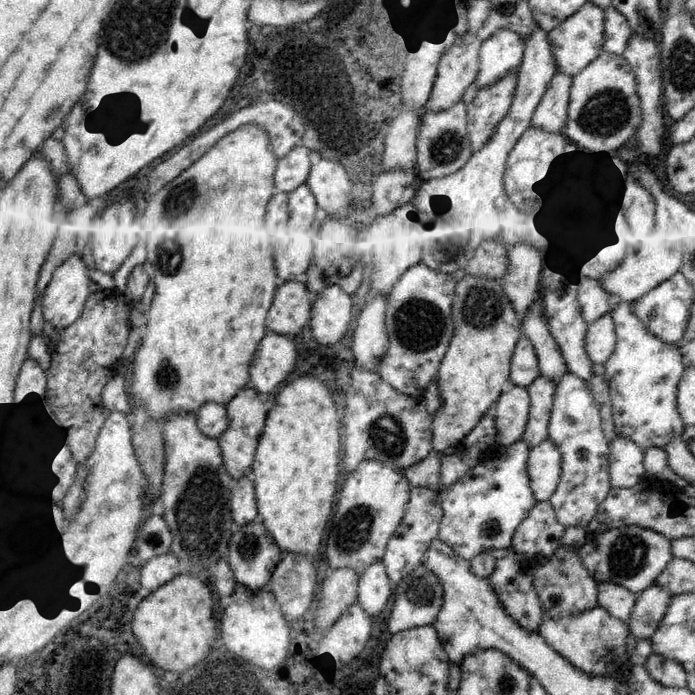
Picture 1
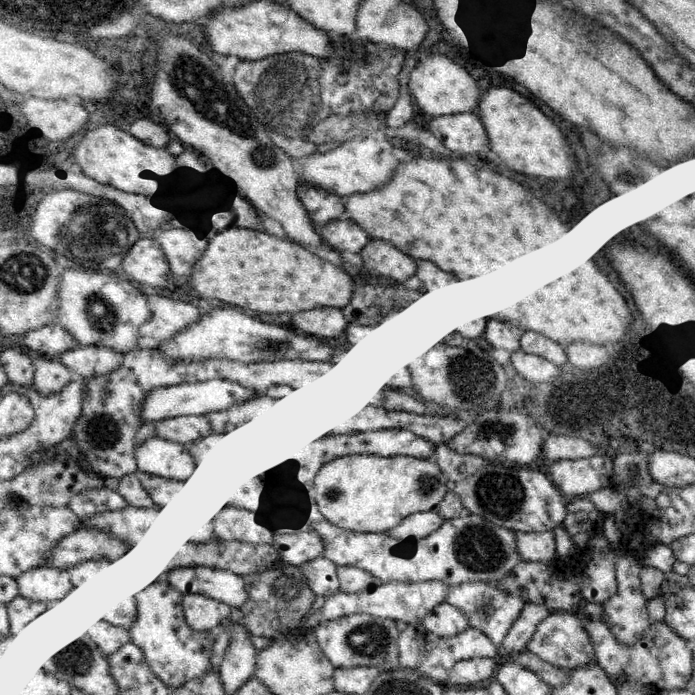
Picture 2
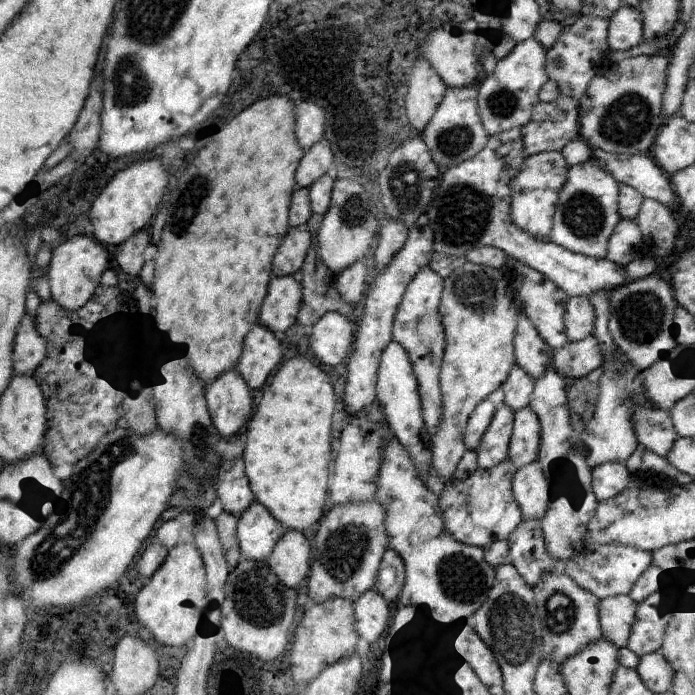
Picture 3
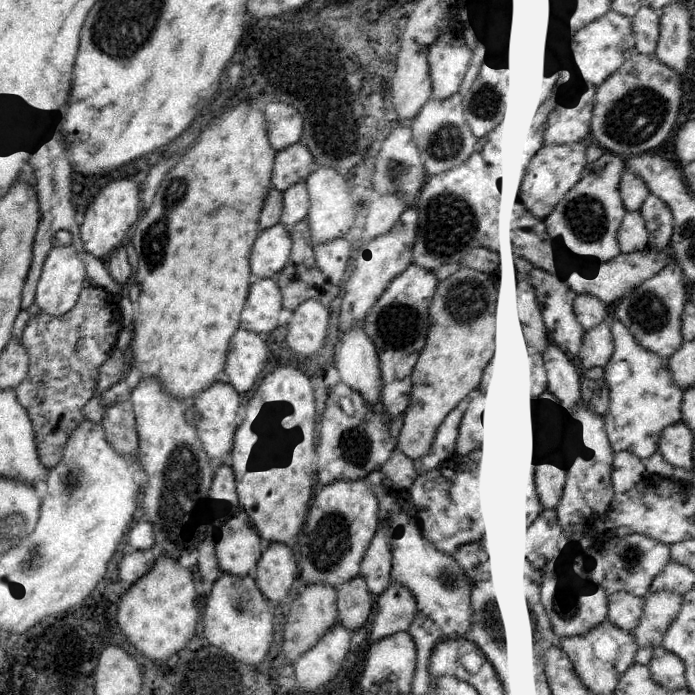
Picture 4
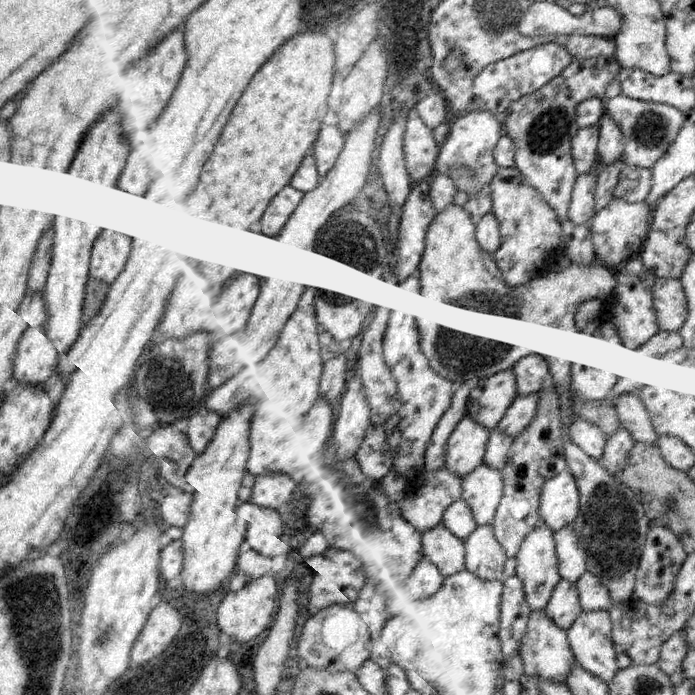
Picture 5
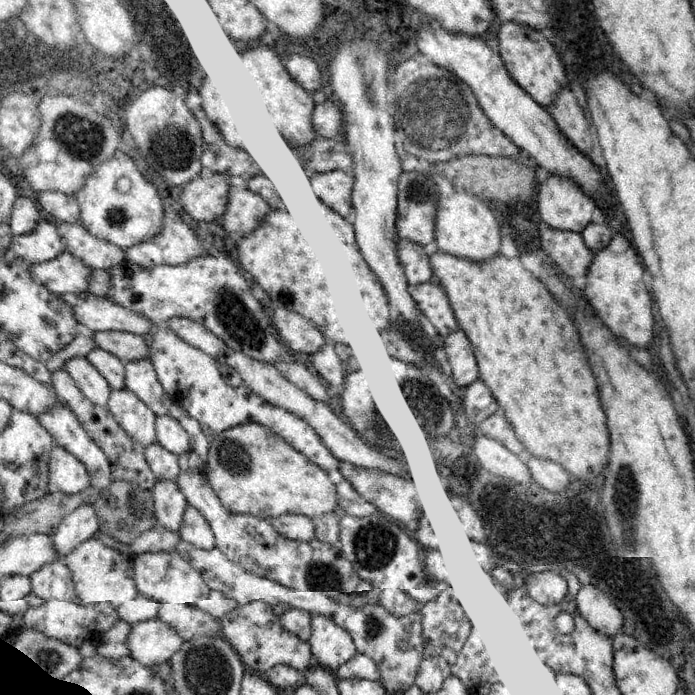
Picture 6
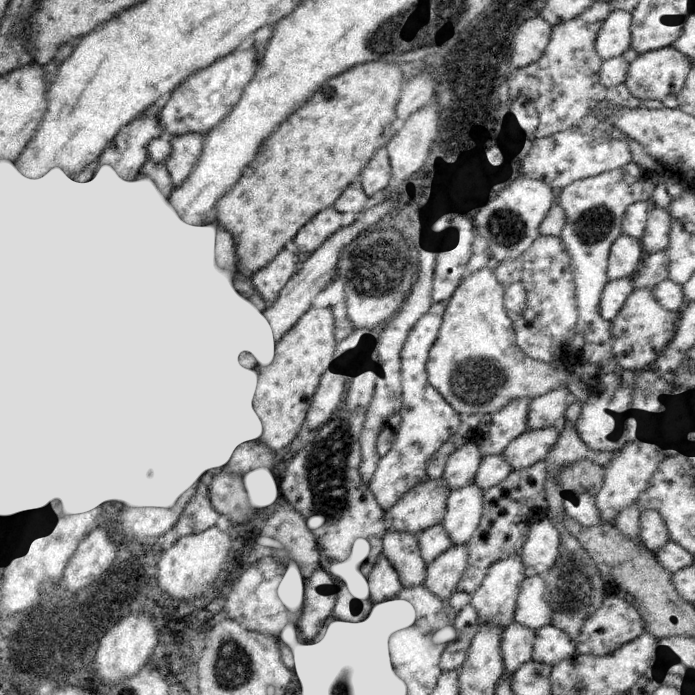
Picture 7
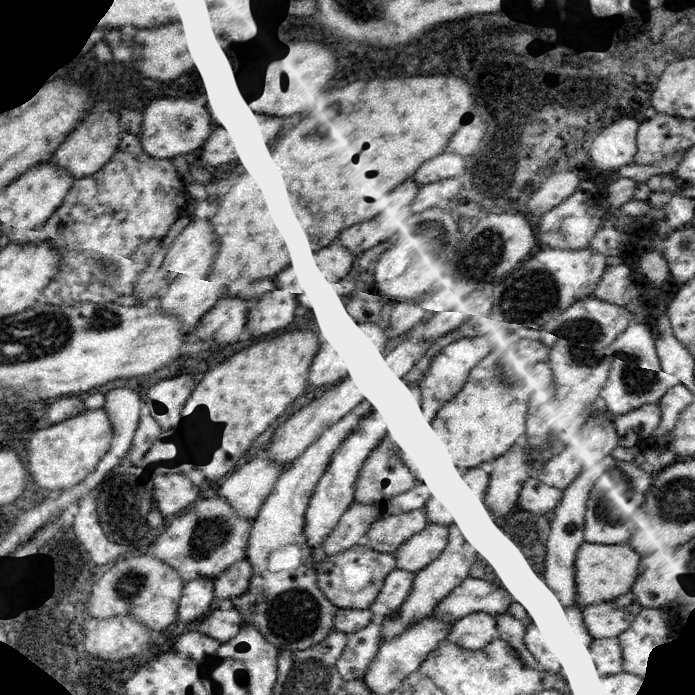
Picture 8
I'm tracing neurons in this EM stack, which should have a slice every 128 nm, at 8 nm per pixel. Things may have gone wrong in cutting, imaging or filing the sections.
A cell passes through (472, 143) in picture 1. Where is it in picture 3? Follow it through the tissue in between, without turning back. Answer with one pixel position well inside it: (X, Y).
(505, 98)

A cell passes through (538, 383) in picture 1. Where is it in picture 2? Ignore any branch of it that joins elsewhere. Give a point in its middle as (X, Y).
(232, 524)

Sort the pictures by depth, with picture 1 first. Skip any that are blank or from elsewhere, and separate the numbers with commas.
1, 4, 3, 8, 2, 6, 7, 5

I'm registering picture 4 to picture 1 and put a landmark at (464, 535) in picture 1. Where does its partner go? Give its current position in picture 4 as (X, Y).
(435, 535)

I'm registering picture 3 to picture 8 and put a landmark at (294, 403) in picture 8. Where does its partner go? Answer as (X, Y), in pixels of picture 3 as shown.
(334, 401)

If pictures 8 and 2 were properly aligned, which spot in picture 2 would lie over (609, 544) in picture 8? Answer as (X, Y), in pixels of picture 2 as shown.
(327, 662)

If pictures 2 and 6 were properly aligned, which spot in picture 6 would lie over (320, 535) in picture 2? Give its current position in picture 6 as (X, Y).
(195, 480)

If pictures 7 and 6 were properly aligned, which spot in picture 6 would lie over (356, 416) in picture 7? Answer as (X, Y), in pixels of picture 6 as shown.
(251, 339)

